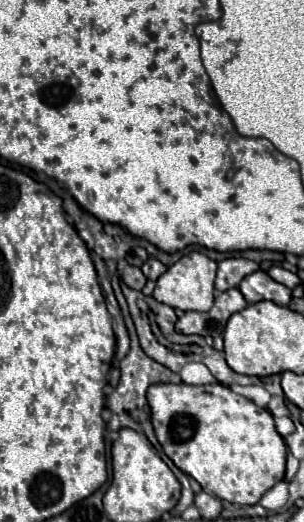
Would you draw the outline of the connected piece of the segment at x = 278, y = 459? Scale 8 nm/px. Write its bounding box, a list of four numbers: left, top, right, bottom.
[147,383,287,505]

